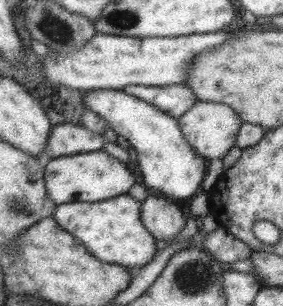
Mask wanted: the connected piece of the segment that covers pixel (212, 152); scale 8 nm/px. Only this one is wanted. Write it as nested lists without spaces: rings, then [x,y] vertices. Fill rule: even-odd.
[[[197,100],[178,119],[182,134],[186,142],[208,161],[211,159],[223,159],[229,149],[235,146],[238,129],[243,123],[237,112],[221,103],[205,102]]]

